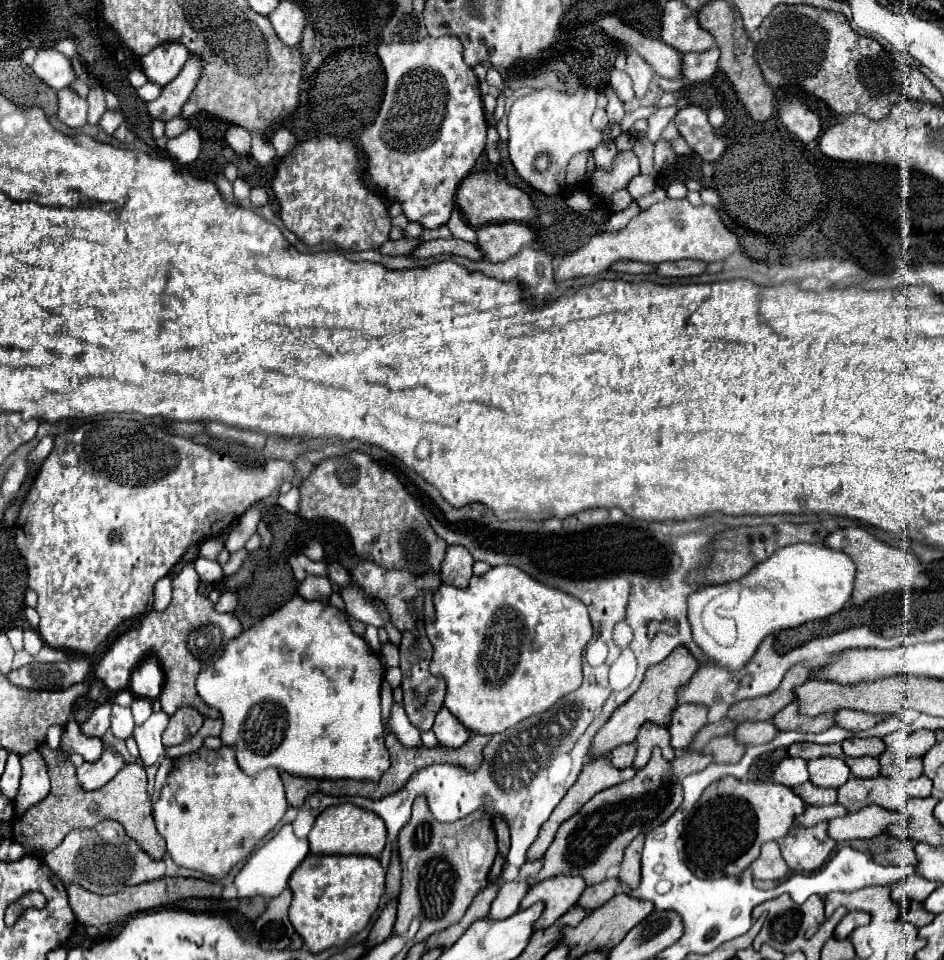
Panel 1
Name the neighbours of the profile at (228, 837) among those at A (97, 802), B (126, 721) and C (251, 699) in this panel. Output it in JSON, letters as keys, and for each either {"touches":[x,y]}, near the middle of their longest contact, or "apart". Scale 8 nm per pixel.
{"A":{"touches":[157,829]},"B":"apart","C":{"touches":[242,769]}}

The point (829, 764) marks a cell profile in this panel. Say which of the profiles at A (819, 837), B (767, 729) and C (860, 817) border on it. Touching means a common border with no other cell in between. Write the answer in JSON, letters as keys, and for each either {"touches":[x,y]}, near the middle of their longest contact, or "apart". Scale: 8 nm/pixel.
{"A":"apart","B":"apart","C":"apart"}

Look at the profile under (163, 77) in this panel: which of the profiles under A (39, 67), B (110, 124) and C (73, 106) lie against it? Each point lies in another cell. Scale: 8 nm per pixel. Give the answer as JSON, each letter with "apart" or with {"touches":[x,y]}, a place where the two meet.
{"A":"apart","B":"apart","C":"apart"}

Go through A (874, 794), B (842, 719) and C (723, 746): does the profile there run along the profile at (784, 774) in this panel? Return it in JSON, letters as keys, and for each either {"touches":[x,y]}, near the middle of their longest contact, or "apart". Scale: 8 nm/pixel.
{"A":"apart","B":"apart","C":"apart"}

